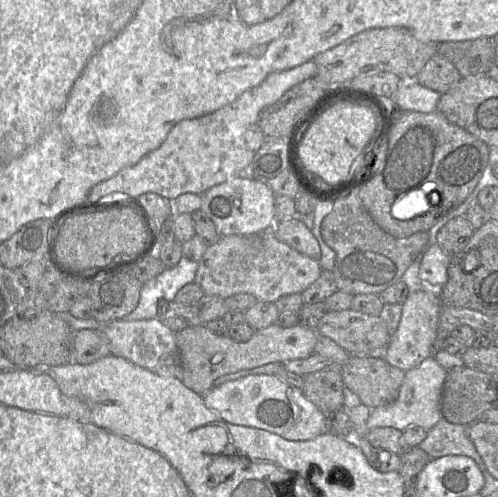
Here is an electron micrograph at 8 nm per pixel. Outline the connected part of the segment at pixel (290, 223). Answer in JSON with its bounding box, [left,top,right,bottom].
[275,216,321,259]

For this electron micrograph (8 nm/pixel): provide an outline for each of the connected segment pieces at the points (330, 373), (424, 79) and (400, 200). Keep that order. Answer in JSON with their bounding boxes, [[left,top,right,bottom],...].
[[303,368,344,413],[417,55,462,94],[391,184,441,220]]

